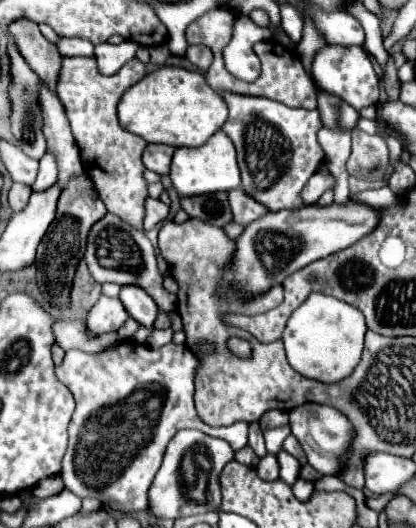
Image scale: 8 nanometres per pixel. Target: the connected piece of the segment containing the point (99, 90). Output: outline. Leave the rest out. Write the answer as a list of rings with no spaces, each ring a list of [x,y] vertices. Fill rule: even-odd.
[[[62,58],[62,70],[58,80],[58,98],[66,108],[66,116],[80,148],[84,170],[96,184],[96,190],[106,204],[108,212],[118,214],[130,226],[142,230],[144,200],[148,198],[148,182],[144,180],[142,152],[148,146],[140,136],[120,128],[116,106],[122,94],[142,80],[146,74],[144,64],[134,58],[126,62],[118,74],[102,76],[96,70],[96,58]]]

